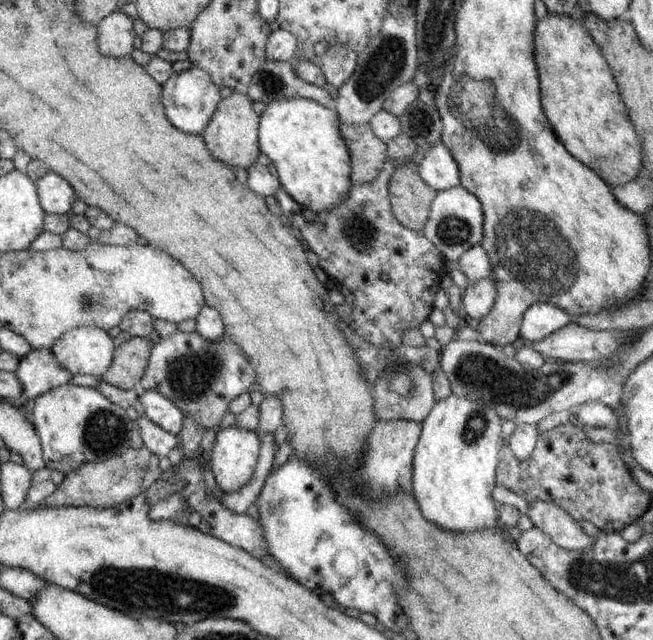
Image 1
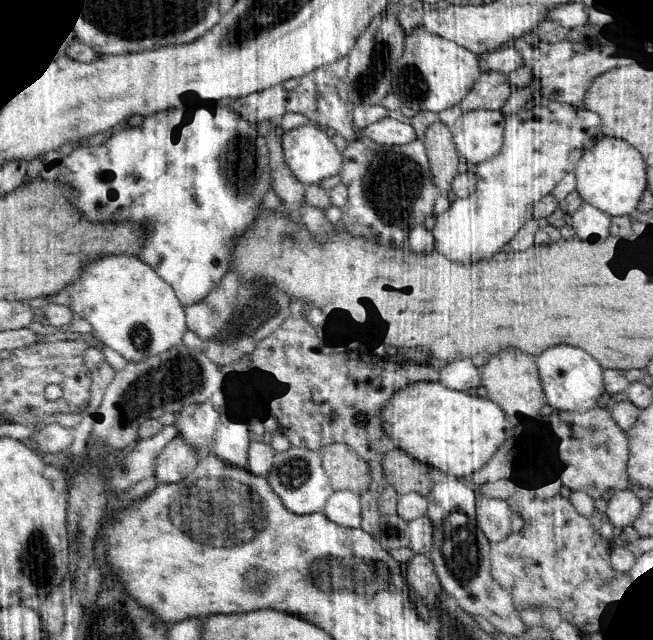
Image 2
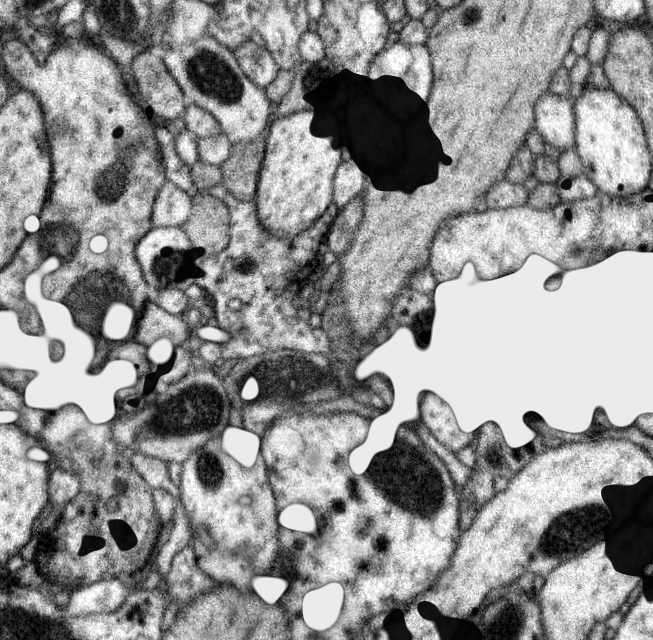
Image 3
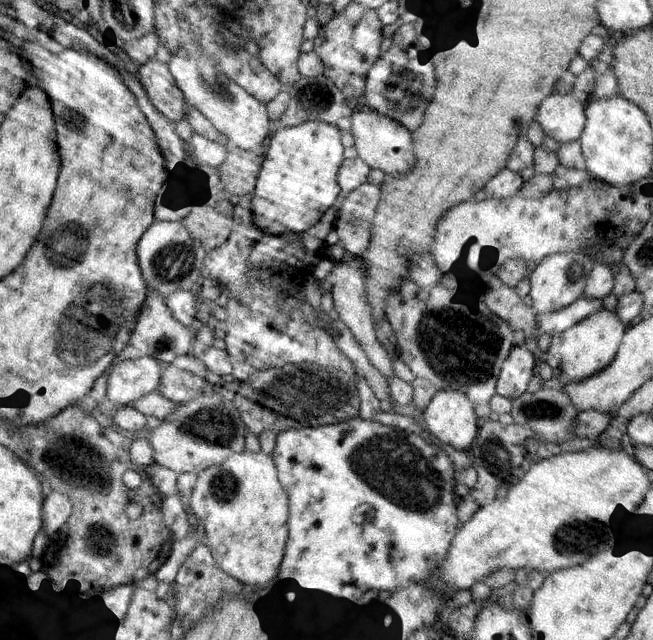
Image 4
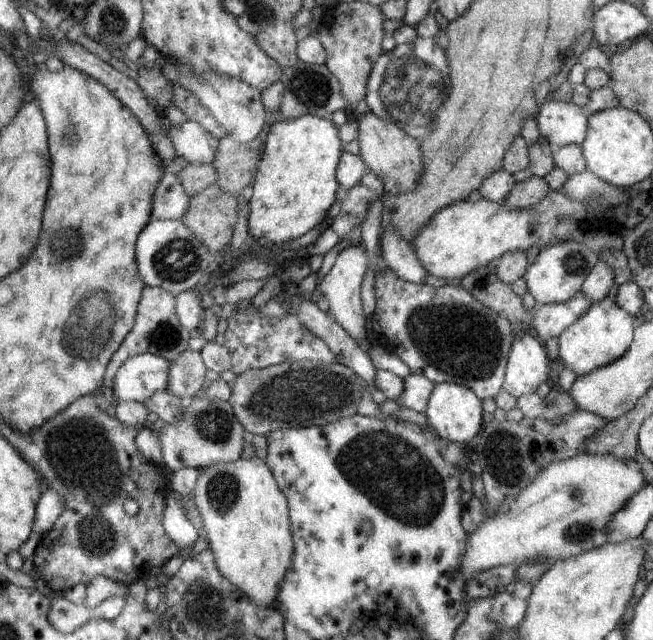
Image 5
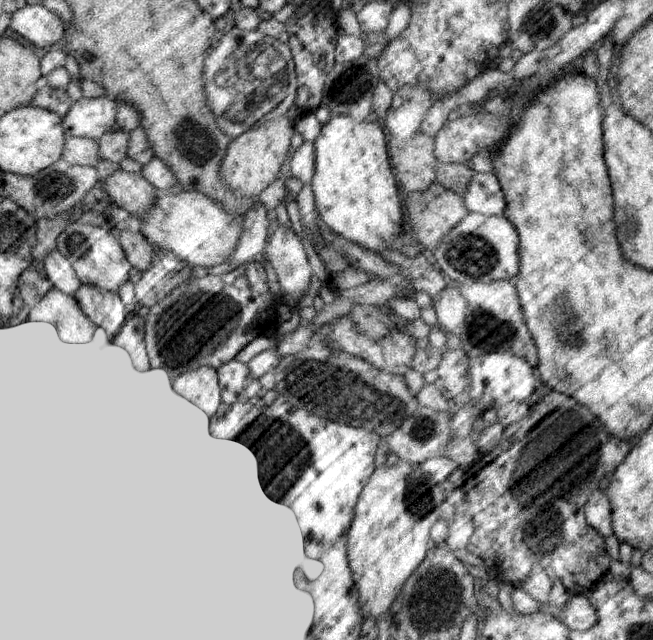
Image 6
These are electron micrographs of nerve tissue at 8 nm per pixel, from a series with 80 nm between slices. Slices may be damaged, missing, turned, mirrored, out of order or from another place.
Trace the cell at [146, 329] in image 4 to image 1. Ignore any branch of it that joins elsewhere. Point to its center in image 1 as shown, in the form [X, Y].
[480, 295]

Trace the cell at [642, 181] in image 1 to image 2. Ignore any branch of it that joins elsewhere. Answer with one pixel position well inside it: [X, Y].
[185, 638]

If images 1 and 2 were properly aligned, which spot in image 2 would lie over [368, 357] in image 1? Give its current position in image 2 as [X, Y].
[270, 314]

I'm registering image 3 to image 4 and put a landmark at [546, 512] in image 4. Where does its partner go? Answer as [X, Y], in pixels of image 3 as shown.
[546, 508]

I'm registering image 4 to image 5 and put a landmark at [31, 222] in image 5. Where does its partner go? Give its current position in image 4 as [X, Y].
[33, 222]

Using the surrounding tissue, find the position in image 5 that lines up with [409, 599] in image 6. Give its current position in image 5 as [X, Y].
[232, 603]

